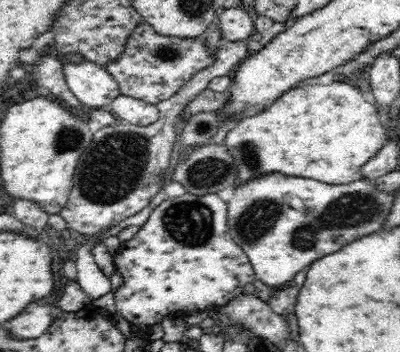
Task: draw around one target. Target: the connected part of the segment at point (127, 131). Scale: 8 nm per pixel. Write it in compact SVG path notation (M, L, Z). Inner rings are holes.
M224 39L212 65L195 73L178 94L156 105L159 118L153 124L139 126L119 122L106 127L95 126L90 145L79 157L70 197L61 209L60 214L67 227L82 235L92 236L107 227L114 227L122 219L140 213L160 191L160 183L169 172L170 155L176 143L176 123L184 108L208 88L212 79L227 76L236 67L236 63L246 58L246 51L246 41L232 43Z

